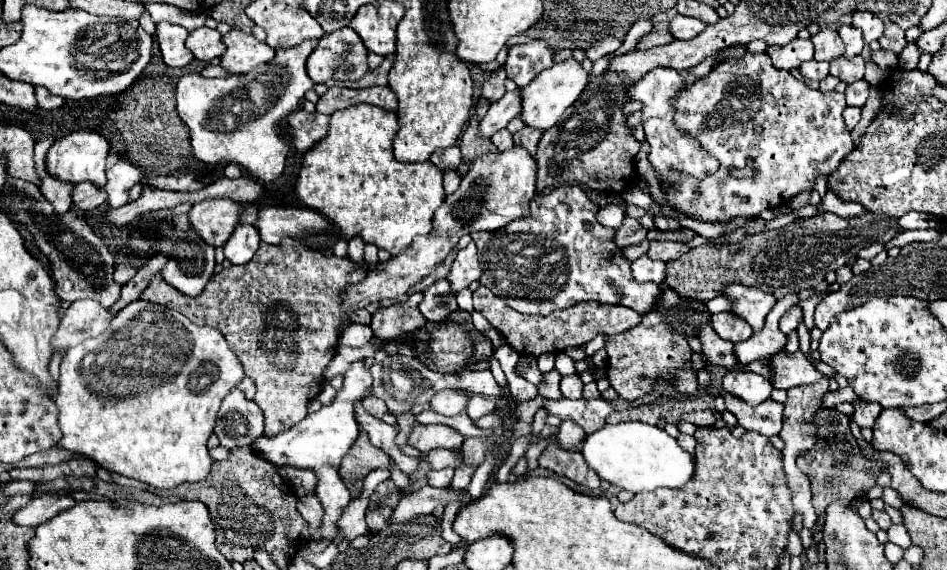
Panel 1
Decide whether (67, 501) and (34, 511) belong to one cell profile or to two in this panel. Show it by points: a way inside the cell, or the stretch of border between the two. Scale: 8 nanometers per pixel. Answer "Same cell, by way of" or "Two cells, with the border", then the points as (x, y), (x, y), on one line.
Same cell, by way of (50, 509)

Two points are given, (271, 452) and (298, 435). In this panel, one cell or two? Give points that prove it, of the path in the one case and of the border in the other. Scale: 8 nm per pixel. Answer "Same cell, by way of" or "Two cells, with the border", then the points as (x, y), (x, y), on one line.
Same cell, by way of (275, 451), (287, 448)

